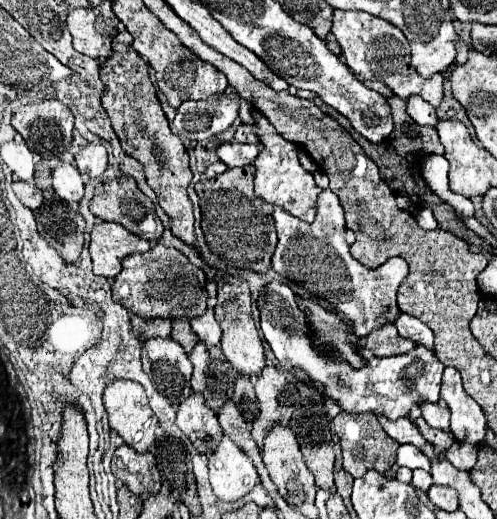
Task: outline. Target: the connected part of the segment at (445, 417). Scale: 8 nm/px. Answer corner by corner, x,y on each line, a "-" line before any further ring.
423,402
419,408
421,408
423,418
427,420
429,426
435,426
435,428
445,430
445,432
449,430
449,408
447,408
447,406

